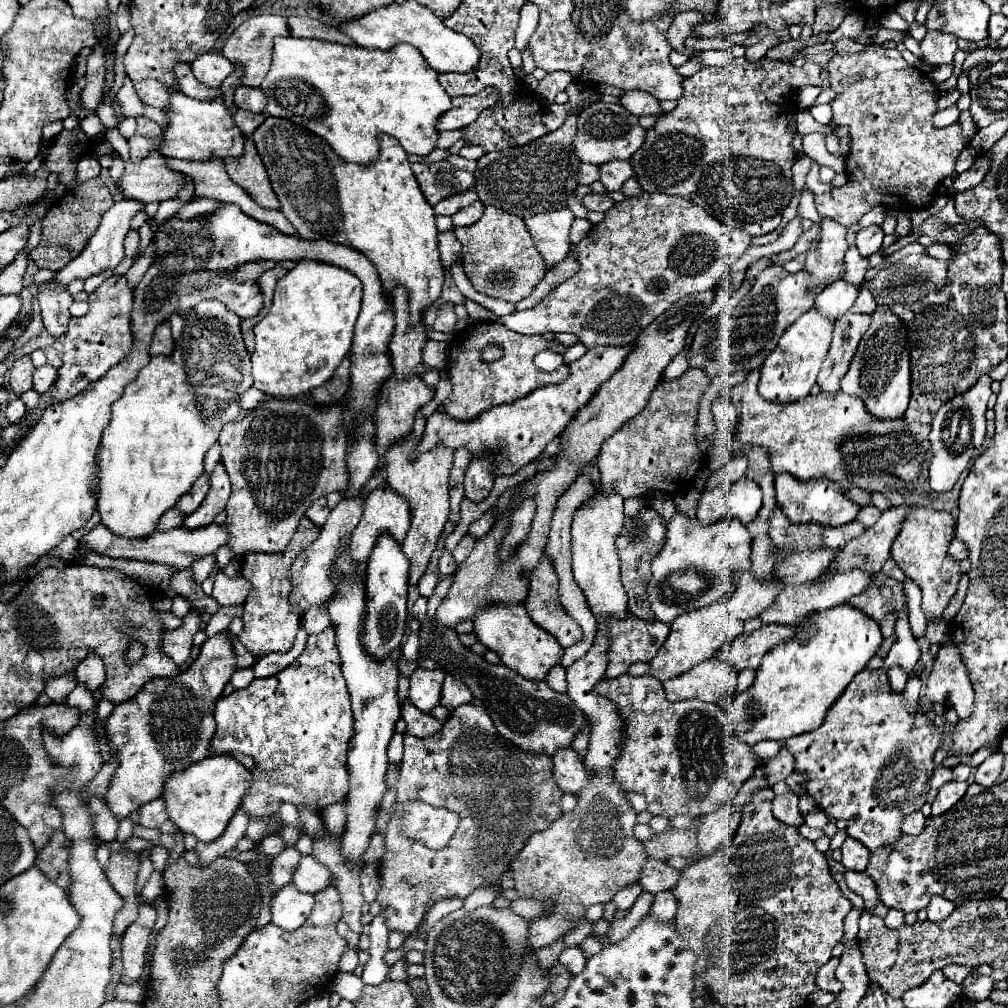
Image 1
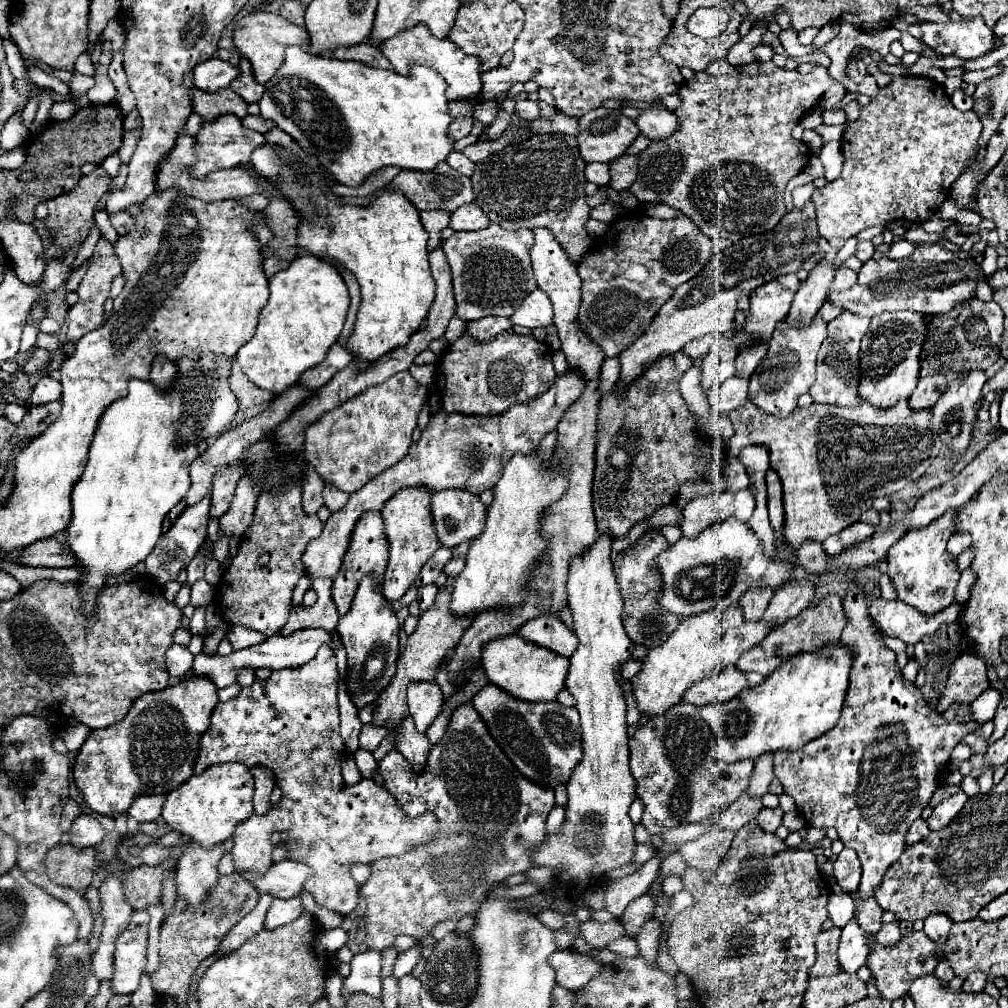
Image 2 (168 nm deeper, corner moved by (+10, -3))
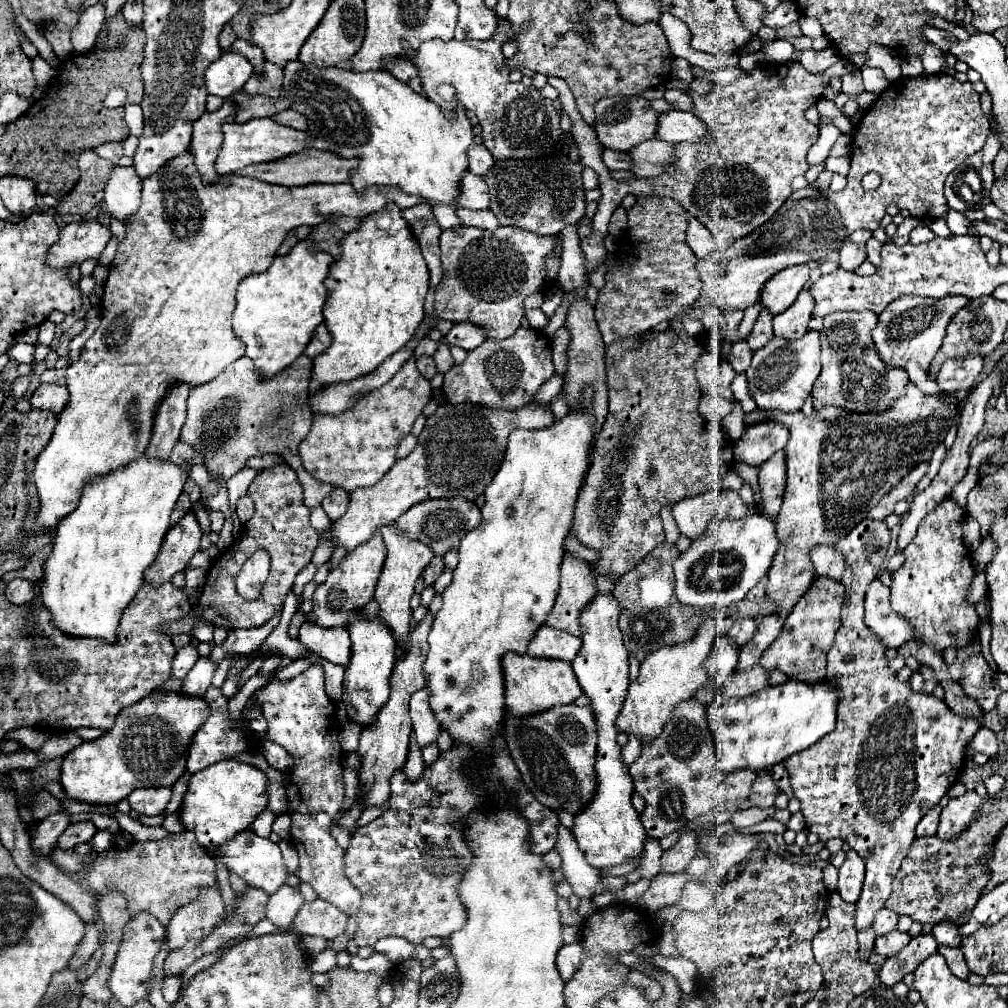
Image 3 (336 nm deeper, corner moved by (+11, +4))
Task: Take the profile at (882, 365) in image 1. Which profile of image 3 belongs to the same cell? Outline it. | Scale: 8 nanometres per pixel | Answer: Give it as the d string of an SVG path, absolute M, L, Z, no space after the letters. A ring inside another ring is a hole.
M904 296L892 302L878 318L878 326L872 332L876 350L888 366L904 366L908 360L916 360L924 370L928 370L934 354L942 346L946 326L952 316L964 308L970 300L964 296L944 296L944 298L920 298L920 296Z

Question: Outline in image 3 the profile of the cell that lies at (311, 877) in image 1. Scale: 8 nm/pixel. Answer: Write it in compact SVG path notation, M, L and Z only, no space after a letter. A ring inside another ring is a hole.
M244 830L244 832L236 834L236 838L230 838L228 842L224 842L220 846L214 846L214 848L206 848L206 850L208 850L208 854L212 854L216 858L222 858L230 872L238 874L250 886L262 888L268 894L274 894L286 882L288 868L284 864L284 858L280 854L278 844L274 844L270 838L256 836L252 830Z

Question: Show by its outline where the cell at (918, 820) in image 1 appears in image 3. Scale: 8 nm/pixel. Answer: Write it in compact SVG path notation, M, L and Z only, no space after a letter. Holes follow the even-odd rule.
M940 806L932 808L916 826L916 836L934 836L936 834L936 828L938 828L938 818L940 818Z

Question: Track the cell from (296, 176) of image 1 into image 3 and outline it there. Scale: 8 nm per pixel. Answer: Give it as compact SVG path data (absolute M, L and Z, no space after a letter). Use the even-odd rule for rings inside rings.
M390 204L386 210L376 212L376 214L372 214L372 216L366 216L366 218L362 220L360 228L354 230L354 232L350 232L350 234L344 238L344 242L342 242L342 258L332 264L332 268L330 268L330 272L328 272L328 278L326 278L326 284L328 284L326 288L330 290L330 298L328 298L326 304L324 304L324 324L326 324L326 328L328 328L330 336L332 336L332 346L330 346L322 356L316 356L316 358L314 358L312 378L310 378L310 388L308 388L310 394L314 394L314 390L322 390L322 388L328 386L328 384L350 382L350 380L360 378L362 374L374 372L388 356L392 356L392 354L398 352L402 346L406 346L406 342L414 336L418 324L420 324L422 318L424 318L424 298L426 298L426 292L428 292L428 268L426 268L426 262L424 262L424 258L422 258L422 254L420 254L420 246L418 246L416 240L412 240L412 234L410 234L410 230L408 230L408 224L404 222L402 210L400 210L398 206L392 206L392 204Z

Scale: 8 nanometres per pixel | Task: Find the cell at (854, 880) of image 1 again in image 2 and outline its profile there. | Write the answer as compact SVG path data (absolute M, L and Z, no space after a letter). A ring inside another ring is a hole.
M849 893L855 901L855 919L865 933L877 933L881 929L881 913L883 909L877 905L875 897L861 901L859 893Z

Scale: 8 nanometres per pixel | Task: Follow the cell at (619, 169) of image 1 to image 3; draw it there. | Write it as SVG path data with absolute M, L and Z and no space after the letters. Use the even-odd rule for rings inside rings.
M658 138L642 142L630 152L634 160L630 172L636 174L636 178L656 178L664 172L664 168L672 164L672 154L674 154L674 144L670 142Z

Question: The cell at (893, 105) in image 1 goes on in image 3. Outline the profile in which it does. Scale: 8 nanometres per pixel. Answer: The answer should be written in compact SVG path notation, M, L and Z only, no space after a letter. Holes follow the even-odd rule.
M942 72L922 78L906 78L906 86L902 88L900 96L880 96L878 102L862 116L860 124L854 128L852 134L852 162L848 184L840 192L824 190L824 198L832 200L838 206L842 224L846 226L848 234L852 234L858 228L876 230L880 226L882 216L886 214L886 206L890 204L910 210L914 218L924 222L946 218L950 208L944 198L944 180L958 164L982 150L988 134L990 120L980 108L980 94L972 88L972 82L962 84L954 76ZM868 172L878 172L882 176L882 184L876 190L862 188L862 178Z

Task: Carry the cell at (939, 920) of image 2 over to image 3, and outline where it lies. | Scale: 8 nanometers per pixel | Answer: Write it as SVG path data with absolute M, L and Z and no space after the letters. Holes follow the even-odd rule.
M940 922L934 926L932 936L936 938L938 944L944 946L960 946L960 936L958 936L958 926L952 922Z

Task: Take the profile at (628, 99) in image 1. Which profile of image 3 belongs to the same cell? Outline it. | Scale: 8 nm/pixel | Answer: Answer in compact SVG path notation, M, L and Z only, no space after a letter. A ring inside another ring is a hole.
M668 110L660 114L656 138L678 144L678 142L704 142L708 138L708 128L692 112Z

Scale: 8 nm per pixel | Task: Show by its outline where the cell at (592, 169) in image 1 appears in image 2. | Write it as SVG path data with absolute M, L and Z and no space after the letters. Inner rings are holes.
M589 163L585 167L585 179L597 185L609 183L609 165L607 163Z

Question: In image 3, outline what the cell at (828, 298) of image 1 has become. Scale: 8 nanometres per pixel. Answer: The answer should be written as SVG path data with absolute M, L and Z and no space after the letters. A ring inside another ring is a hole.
M844 242L842 244L842 248L840 248L840 268L854 270L864 260L866 260L866 244L856 244L856 242Z

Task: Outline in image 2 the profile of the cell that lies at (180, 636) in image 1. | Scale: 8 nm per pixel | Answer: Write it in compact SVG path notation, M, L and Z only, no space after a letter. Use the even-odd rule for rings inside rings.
M173 643L167 649L165 659L167 659L167 669L173 677L183 677L193 665L193 653L187 647L177 645L177 643Z

